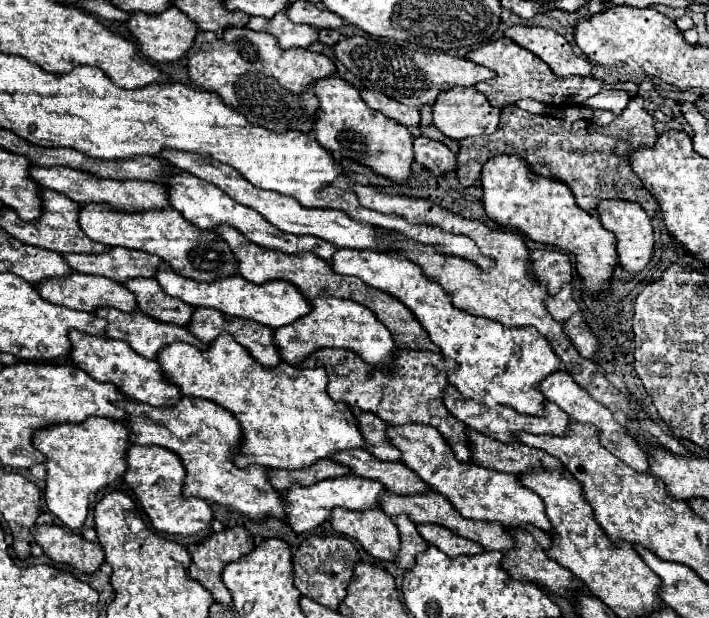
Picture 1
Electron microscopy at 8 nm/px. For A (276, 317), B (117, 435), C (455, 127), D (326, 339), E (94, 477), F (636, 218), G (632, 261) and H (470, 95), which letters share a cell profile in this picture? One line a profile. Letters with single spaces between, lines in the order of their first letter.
A
B E
C H
D
F G

